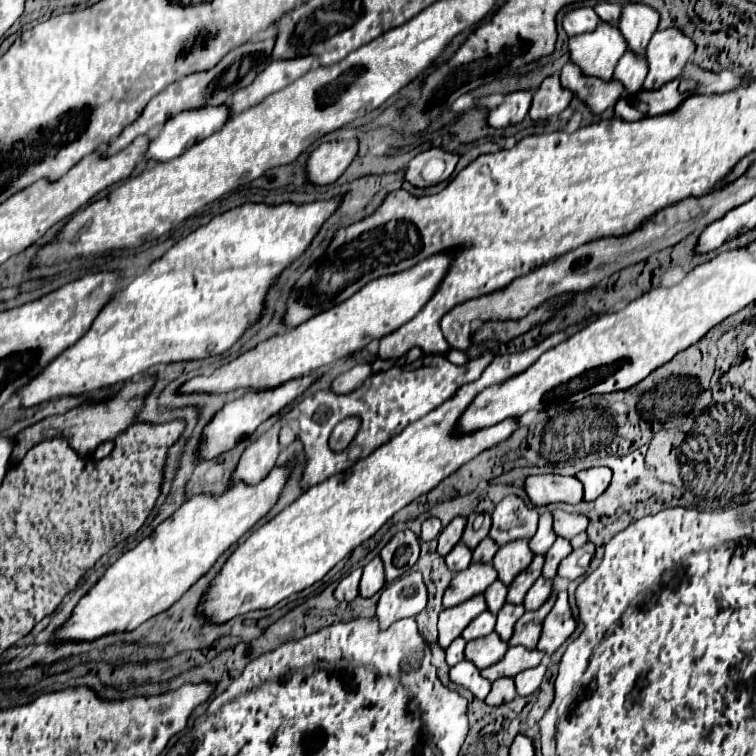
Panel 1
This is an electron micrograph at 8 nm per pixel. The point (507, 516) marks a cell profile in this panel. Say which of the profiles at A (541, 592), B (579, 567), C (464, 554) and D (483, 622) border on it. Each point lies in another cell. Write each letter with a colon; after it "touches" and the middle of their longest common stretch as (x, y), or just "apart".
A: apart
B: apart
C: apart
D: apart

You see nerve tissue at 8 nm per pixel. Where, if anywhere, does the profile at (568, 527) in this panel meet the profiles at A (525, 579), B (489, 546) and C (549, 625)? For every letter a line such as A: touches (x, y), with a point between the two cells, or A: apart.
A: apart
B: apart
C: apart

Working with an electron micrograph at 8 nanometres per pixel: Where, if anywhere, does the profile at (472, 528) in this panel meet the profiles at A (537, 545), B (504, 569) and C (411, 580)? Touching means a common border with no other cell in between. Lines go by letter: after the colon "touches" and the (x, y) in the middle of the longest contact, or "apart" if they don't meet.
A: apart
B: apart
C: apart

